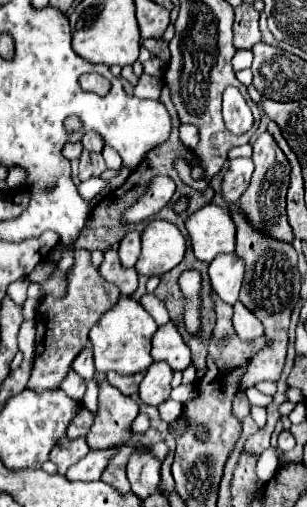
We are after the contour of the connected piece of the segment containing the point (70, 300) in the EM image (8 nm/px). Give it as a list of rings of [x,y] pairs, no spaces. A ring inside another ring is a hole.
[[[78,249],[74,255],[74,265],[66,275],[68,289],[62,297],[46,295],[38,303],[36,309],[36,353],[34,353],[34,367],[28,379],[28,389],[34,389],[36,393],[44,389],[58,389],[62,379],[66,377],[66,371],[70,371],[74,357],[80,353],[82,347],[88,343],[88,331],[90,327],[100,319],[102,313],[106,313],[118,299],[120,291],[108,283],[98,269],[90,263],[92,253],[86,249]]]

